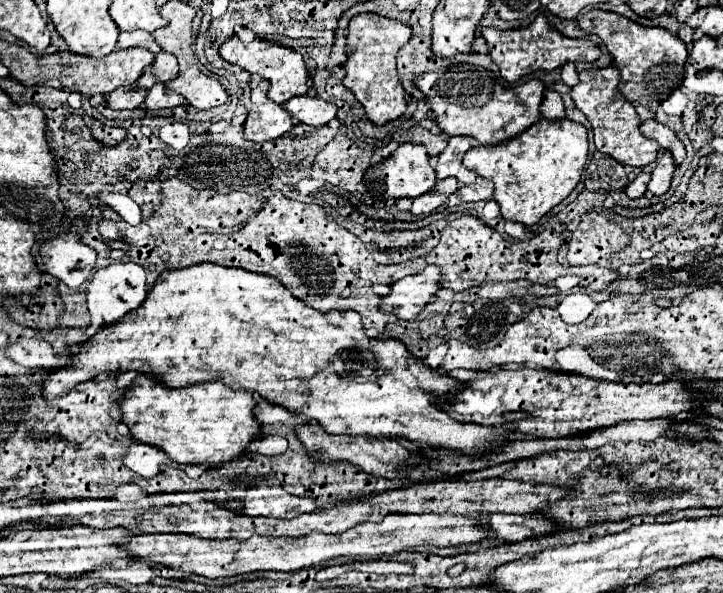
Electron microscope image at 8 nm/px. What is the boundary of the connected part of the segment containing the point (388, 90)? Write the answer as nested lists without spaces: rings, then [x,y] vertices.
[[[375,12],[357,14],[349,20],[347,28],[347,62],[345,62],[345,78],[343,84],[355,94],[355,98],[363,104],[367,118],[377,126],[387,124],[405,114],[405,90],[397,76],[395,56],[401,46],[405,46],[411,38],[411,28],[403,22],[389,20]]]

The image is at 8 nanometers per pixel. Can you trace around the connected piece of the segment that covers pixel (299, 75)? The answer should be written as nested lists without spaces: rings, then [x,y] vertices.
[[[231,36],[227,42],[223,42],[223,46],[219,48],[219,54],[223,60],[237,64],[249,72],[259,74],[261,78],[271,82],[269,88],[269,98],[277,104],[285,104],[287,100],[295,98],[295,96],[303,96],[309,90],[309,72],[305,68],[303,56],[291,48],[285,48],[281,44],[275,44],[271,40],[261,40],[255,38],[253,42],[243,42],[237,36]]]

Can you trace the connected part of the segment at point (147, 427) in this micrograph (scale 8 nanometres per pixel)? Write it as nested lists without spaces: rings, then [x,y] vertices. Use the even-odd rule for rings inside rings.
[[[137,376],[129,386],[121,402],[121,420],[129,426],[133,438],[139,442],[159,446],[173,462],[177,464],[195,464],[205,466],[207,470],[217,470],[227,462],[233,462],[245,456],[247,446],[261,436],[261,422],[255,416],[255,398],[247,390],[231,390],[219,382],[203,382],[187,388],[169,388],[153,376]]]

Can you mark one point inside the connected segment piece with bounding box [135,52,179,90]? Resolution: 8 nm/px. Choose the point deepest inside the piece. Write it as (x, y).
(165, 68)

